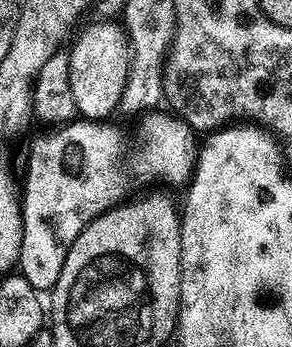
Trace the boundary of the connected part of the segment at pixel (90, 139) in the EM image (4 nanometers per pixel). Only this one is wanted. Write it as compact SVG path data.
M146 112L130 137L117 125L105 125L109 123L97 119L74 119L46 132L46 137L30 147L21 195L23 247L19 273L33 289L52 290L71 243L87 223L122 204L130 195L156 186L156 181L161 187L184 186L192 178L199 152L198 134L182 117L159 112Z

